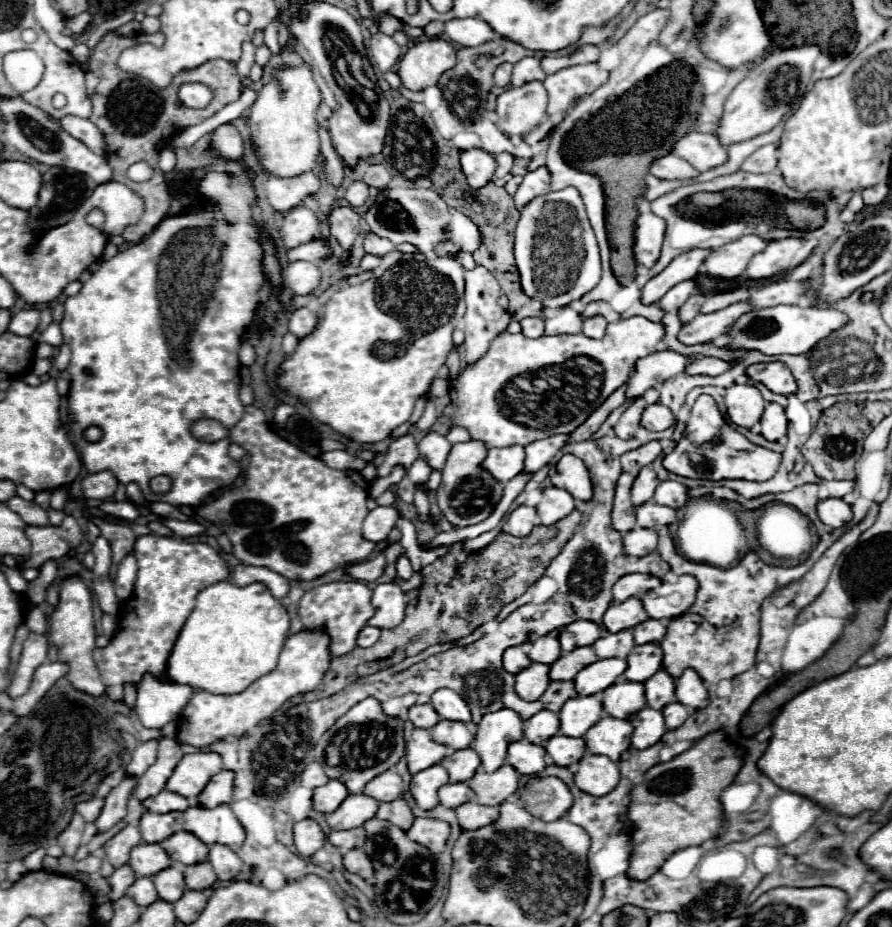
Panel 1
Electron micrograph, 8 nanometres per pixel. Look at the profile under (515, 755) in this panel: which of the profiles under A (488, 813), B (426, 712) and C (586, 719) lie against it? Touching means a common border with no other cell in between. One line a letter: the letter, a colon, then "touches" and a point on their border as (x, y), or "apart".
A: apart
B: apart
C: apart

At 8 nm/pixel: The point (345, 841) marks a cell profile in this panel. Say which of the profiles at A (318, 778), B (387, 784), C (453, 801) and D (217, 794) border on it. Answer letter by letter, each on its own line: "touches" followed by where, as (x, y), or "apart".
A: apart
B: apart
C: apart
D: apart

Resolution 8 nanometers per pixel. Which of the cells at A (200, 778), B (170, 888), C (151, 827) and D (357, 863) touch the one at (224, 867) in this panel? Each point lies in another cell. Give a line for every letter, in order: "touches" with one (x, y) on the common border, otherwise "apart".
A: apart
B: apart
C: apart
D: apart

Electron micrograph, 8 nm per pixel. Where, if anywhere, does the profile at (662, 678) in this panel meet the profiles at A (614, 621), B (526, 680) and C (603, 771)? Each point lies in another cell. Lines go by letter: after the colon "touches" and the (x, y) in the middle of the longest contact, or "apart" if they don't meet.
A: apart
B: apart
C: apart

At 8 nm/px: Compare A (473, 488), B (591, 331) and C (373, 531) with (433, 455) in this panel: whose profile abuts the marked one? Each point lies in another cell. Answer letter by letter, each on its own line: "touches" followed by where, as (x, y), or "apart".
A: touches (447, 457)
B: apart
C: apart

